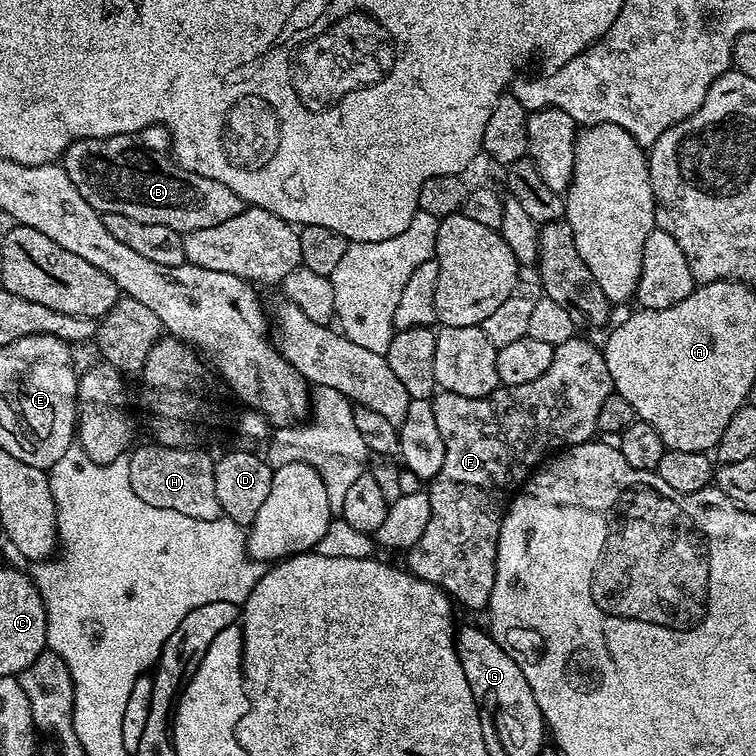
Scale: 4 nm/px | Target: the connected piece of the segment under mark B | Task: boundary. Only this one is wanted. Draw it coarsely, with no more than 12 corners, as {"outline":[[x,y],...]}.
{"outline":[[132,136],[75,140],[62,166],[97,212],[218,226],[230,186]]}

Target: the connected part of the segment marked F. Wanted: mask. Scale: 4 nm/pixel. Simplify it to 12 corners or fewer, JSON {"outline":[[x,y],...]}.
{"outline":[[597,345],[534,382],[431,397],[446,458],[406,568],[487,609],[512,497],[597,435]]}

